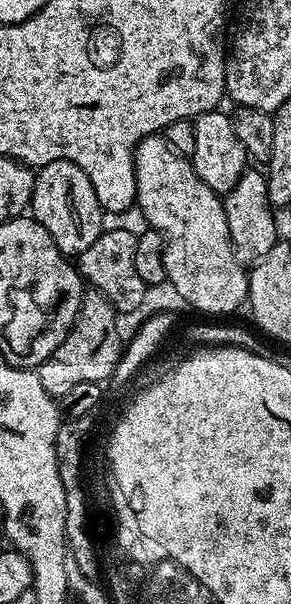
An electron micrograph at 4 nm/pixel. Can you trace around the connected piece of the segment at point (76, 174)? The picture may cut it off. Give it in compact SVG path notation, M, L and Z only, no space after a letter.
M71 161L48 163L35 172L29 212L40 223L40 227L52 235L58 250L67 255L88 251L88 247L92 247L92 243L96 243L96 239L104 232L104 210L96 199L96 191L88 175L84 175L84 171Z

